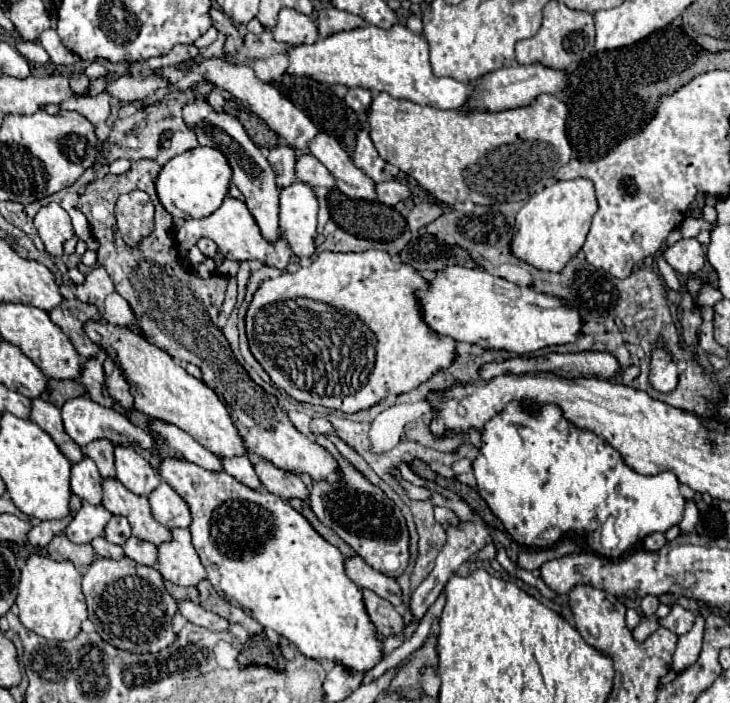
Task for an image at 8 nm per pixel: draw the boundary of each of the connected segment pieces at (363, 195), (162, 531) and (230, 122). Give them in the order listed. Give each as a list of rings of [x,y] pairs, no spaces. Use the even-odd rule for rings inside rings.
[[[319,133],[313,143],[309,143],[309,153],[315,155],[331,171],[341,193],[351,199],[377,199],[375,181],[365,175],[359,167],[355,167],[355,163],[341,149],[337,139]]]
[[[103,479],[103,507],[113,515],[127,517],[137,539],[153,545],[167,543],[167,539],[171,539],[171,531],[153,519],[149,499],[131,493],[117,479]]]
[[[191,103],[189,107],[183,109],[185,123],[197,133],[199,145],[211,145],[217,147],[229,161],[233,169],[233,183],[239,187],[239,191],[245,195],[245,203],[253,215],[253,219],[259,225],[261,235],[265,237],[267,243],[277,243],[279,239],[279,187],[275,183],[275,171],[267,163],[267,159],[261,155],[259,147],[247,137],[243,125],[227,115],[227,113],[217,113],[209,103]]]

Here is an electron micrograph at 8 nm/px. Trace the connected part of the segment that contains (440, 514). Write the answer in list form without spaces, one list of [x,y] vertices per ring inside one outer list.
[[[435,507],[434,516],[436,521],[441,523],[442,525],[458,525],[460,521],[458,517],[454,514],[454,512],[448,508]]]

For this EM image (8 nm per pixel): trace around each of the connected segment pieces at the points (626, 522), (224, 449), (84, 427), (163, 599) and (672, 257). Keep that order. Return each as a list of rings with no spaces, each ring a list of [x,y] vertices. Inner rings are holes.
[[[529,399],[527,401],[511,401],[501,413],[497,413],[493,419],[489,419],[481,431],[481,447],[479,447],[479,453],[473,461],[473,473],[475,473],[475,479],[477,479],[477,493],[485,499],[485,503],[489,505],[491,513],[505,525],[507,533],[519,543],[519,545],[525,545],[525,547],[537,547],[537,549],[549,549],[553,547],[561,535],[569,535],[569,531],[575,531],[575,533],[585,533],[587,537],[587,543],[591,549],[595,549],[597,553],[605,555],[605,557],[621,557],[635,541],[655,533],[655,531],[661,531],[665,533],[669,527],[677,525],[683,517],[683,505],[685,505],[685,499],[683,495],[679,493],[679,481],[673,473],[669,475],[639,475],[635,473],[631,467],[627,467],[627,463],[623,461],[623,457],[609,445],[605,443],[601,437],[597,437],[593,431],[585,431],[585,429],[579,429],[575,427],[571,421],[567,421],[563,417],[563,411],[559,405],[555,403],[545,403],[545,405],[537,405],[537,403],[531,403]],[[609,517],[615,517],[615,533],[619,537],[619,545],[617,549],[605,549],[599,541],[601,537],[601,525],[609,519]]]
[[[89,321],[85,323],[85,331],[93,341],[101,343],[101,347],[117,359],[117,365],[123,369],[129,381],[133,405],[139,413],[145,413],[151,419],[161,419],[165,423],[183,429],[205,449],[209,449],[219,457],[231,455],[249,457],[249,449],[243,443],[243,437],[239,435],[237,427],[233,425],[233,419],[225,403],[201,379],[189,375],[185,367],[179,361],[175,361],[169,353],[151,345],[147,339],[133,335],[127,329],[109,325],[107,321],[101,323]]]
[[[89,397],[69,399],[69,401],[63,405],[61,415],[63,415],[63,425],[65,425],[67,435],[69,435],[75,443],[79,443],[81,447],[85,447],[87,443],[91,443],[91,441],[95,441],[95,439],[109,439],[113,445],[125,445],[125,447],[137,445],[137,447],[141,447],[141,449],[145,449],[145,451],[157,447],[155,437],[153,437],[147,429],[143,429],[143,427],[139,427],[139,425],[133,425],[123,413],[119,413],[119,411],[115,411],[115,409],[109,409],[109,407],[103,407],[103,405],[95,403],[95,401],[89,399]]]
[[[97,557],[83,575],[83,595],[89,607],[89,619],[95,623],[103,641],[131,653],[159,653],[175,643],[173,615],[175,599],[167,593],[163,577],[155,567],[133,563],[129,557],[119,561]]]
[[[681,239],[665,251],[665,259],[681,275],[693,275],[705,265],[705,249],[697,239]]]

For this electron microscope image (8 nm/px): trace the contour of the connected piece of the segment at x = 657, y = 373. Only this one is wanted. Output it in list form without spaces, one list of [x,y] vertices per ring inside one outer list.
[[[655,349],[651,357],[651,375],[649,375],[649,383],[653,385],[653,389],[661,393],[671,393],[677,387],[677,379],[679,373],[671,355],[661,349]]]

